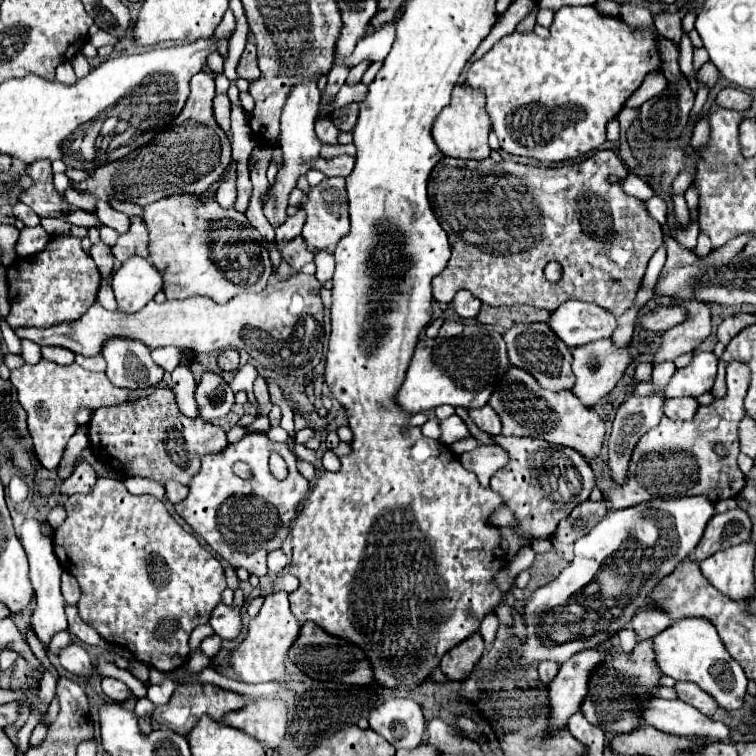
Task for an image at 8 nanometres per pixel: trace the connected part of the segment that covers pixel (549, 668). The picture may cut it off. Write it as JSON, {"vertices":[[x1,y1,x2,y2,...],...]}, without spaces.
{"vertices":[[549,661,539,663,539,665,537,665,539,679,541,679,543,683,549,683,549,681,551,681,551,679,557,675,557,669,559,669,559,665,557,665,557,663,549,663]]}

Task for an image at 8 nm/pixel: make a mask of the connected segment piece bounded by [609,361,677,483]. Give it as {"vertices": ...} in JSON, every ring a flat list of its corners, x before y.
{"vertices":[[667,361,667,363,659,363,653,367,653,375,651,375,651,383,653,383,653,393,645,395,645,397,629,397,619,409,617,409,617,415,615,415,615,421,613,421,613,431,611,431,611,437,609,437,609,469,611,469,611,475,615,477,615,481,625,481,625,471,627,471,627,463,629,463,629,457,631,457,631,451,635,447,635,443,639,441,639,437,643,433,647,433,649,429,657,427,661,417,665,415,663,413,663,405,665,405,665,397,663,397,663,389,667,387,667,383,671,381,673,373,677,371,675,363]]}

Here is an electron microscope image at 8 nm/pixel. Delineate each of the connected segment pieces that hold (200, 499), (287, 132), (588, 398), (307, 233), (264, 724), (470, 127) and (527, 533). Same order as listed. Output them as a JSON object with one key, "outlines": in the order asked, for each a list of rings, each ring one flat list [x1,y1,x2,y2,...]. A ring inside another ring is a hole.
{"outlines":[[[247,433,239,443,229,445,219,455,203,457,203,465,195,481,189,483,189,495,175,511,199,533,213,551,217,551,229,565,243,567,251,575,267,575,267,555,279,549,289,535,289,527,297,515,299,503,307,497,309,483,297,469,297,457,287,443,273,443,265,433],[277,451,289,469,289,475,279,481,269,471,269,453],[235,461,245,461,253,477,241,479,231,471]],[[309,77,309,79,303,79,297,85,293,85,291,93,285,101,285,107,281,113,281,133,279,133,279,147,283,151,283,165,275,177,275,185,269,187,267,201,263,205,263,213,265,213,267,221,273,225,273,229,277,229,285,223,289,193,295,189,297,179,311,169,313,159,319,157,321,141,317,139,317,135,313,131,319,99,321,99,321,91,317,89,317,77]],[[601,339,601,341,595,341,595,343,587,343,587,345,581,345,581,347,575,347,573,351,573,373,577,377,575,385,571,387,573,395,579,397,579,401,585,405,585,407,593,407,601,397,605,397,615,385,617,381,621,379,621,375,625,373,627,365,631,363,631,359,641,353,641,345,639,347,625,347,625,349,617,349,613,345,611,339]],[[325,177,317,187,311,189,307,201,303,203,303,211,307,215,307,221,303,225,303,239,309,247,325,249,337,245,349,231,349,213,347,213,347,189,345,189,345,177]],[[255,699,243,709,227,713,221,721,259,739,265,747,277,749,287,729,287,703,283,699]],[[457,85,451,95,451,103,441,111,441,115,435,119,433,125,433,139,439,147,439,151,447,157,459,157,459,159,487,159,491,149,487,145,487,135,491,131,491,121,487,119,485,111,485,99,483,93]],[[497,437,497,445,509,453,509,463,491,477,491,489,503,497,503,503,513,511,517,525,499,527,501,549,507,559,513,559,517,551,531,543,531,539,549,539,559,521,565,519,573,507,589,499,595,487,593,469,587,459,571,447,553,445,533,437]]]}

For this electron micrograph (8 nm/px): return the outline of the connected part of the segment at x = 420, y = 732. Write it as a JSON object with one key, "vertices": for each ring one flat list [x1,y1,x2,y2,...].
{"vertices":[[389,699,369,715,369,725,395,749,415,749,425,737,425,719,413,699]]}

